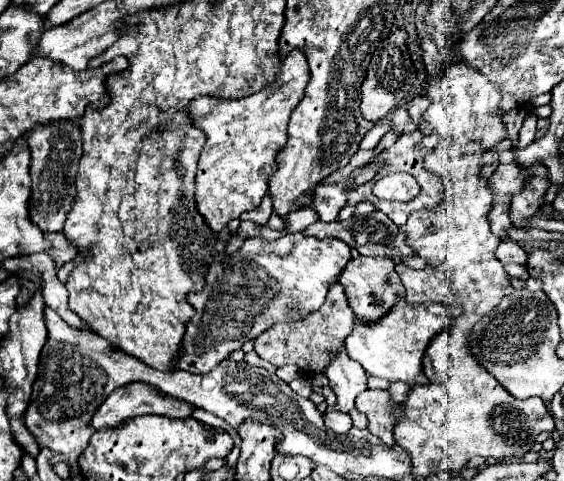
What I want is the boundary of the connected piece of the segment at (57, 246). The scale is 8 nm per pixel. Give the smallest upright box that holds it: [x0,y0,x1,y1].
[44,233,77,268]

